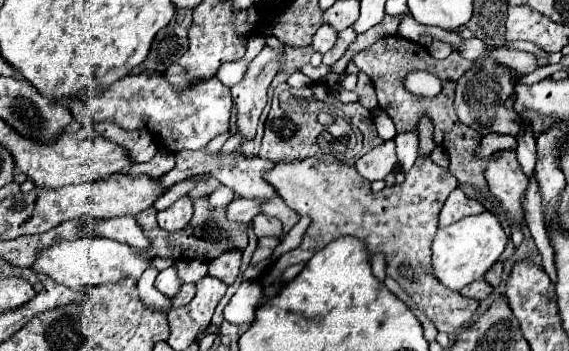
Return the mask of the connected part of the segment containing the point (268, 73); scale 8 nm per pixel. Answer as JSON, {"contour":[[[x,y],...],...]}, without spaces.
{"contour":[[[264,47],[248,65],[246,75],[232,87],[236,107],[236,127],[244,139],[254,139],[258,117],[266,105],[266,91],[278,73],[280,57],[276,49]]]}

